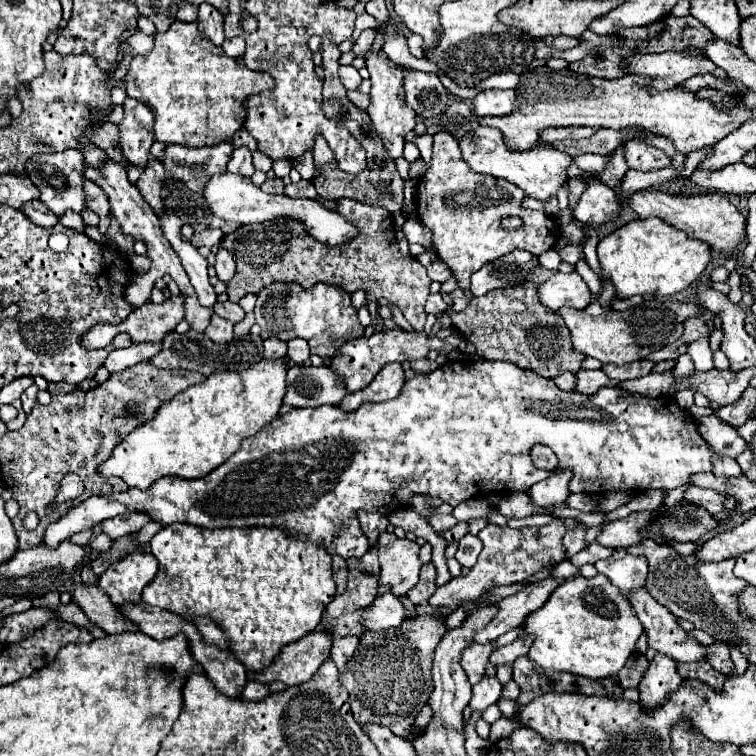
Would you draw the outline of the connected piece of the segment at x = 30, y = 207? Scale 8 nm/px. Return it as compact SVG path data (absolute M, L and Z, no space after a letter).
M39 200L25 204L25 208L21 212L25 212L25 216L31 216L33 224L39 224L39 226L45 226L45 228L53 228L59 222L59 218L55 214L51 214L45 208L45 204L41 204Z

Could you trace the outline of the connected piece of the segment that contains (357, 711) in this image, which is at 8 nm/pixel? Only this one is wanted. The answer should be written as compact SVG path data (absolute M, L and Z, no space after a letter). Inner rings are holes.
M417 616L413 620L405 620L401 628L391 628L385 632L365 632L359 638L357 652L353 660L347 664L347 670L339 674L341 686L349 692L349 704L355 720L359 724L379 722L389 726L397 736L405 736L413 726L415 716L423 706L429 704L429 692L433 692L433 652L445 634L445 620L431 616ZM365 706L387 706L375 714Z

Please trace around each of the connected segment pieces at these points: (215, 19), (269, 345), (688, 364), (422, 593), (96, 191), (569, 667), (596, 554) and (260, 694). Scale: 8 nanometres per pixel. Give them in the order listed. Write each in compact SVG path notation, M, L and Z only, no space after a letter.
M209 4L199 6L199 28L205 38L209 38L215 46L221 46L225 40L223 34L223 14Z
M269 336L263 340L265 346L265 358L275 360L275 358L283 358L287 354L287 342L277 340L277 336Z
M687 354L681 356L681 358L677 358L677 366L675 366L675 380L679 382L679 380L691 376L693 370L695 370L695 368L693 368L693 360L691 360Z
M425 564L425 566L421 568L419 582L413 586L413 590L407 592L409 600L411 600L415 606L425 604L425 602L433 596L433 592L437 590L437 588L435 588L435 576L437 576L437 572L435 572L435 566L433 566L433 564Z
M85 180L85 200L89 200L89 210L93 210L101 220L99 220L99 230L105 234L107 226L109 226L109 200L107 194L103 192L101 186L93 184L91 180Z
M597 574L595 578L565 580L539 610L525 618L523 634L535 634L531 654L539 666L599 680L617 674L625 666L643 634L643 624L607 576Z
M591 542L581 552L577 552L575 556L571 556L571 562L573 562L573 566L581 568L583 564L595 564L601 558L611 556L611 552L613 552L613 548L607 548L607 546L601 546L601 544Z
M249 680L245 690L243 690L243 698L245 700L263 700L267 694L271 694L271 690L265 684L255 682L255 680Z

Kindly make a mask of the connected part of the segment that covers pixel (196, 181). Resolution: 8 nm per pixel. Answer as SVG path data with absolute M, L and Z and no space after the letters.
M225 140L211 148L187 148L181 144L169 144L163 152L161 164L165 166L163 186L167 176L183 182L189 190L201 192L209 176L227 172L227 162L233 154L233 140Z

